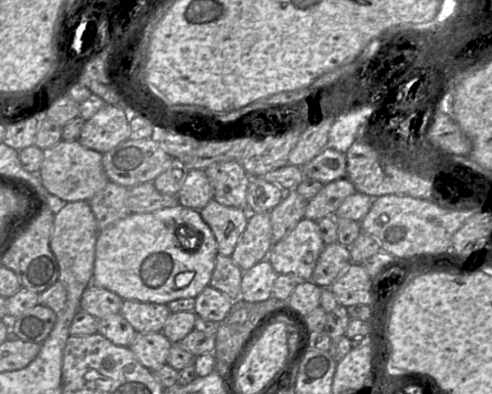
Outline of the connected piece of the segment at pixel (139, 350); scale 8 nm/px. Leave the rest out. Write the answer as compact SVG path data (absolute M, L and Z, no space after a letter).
M162 332L136 334L129 345L137 360L151 372L167 364L172 343Z

